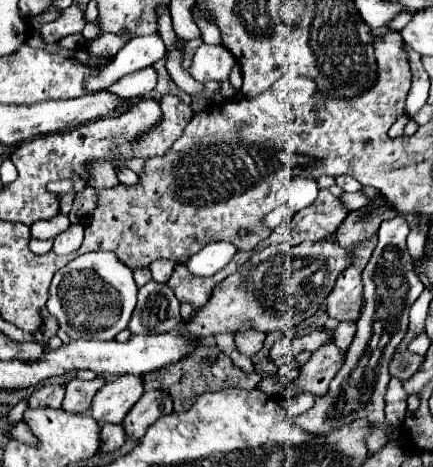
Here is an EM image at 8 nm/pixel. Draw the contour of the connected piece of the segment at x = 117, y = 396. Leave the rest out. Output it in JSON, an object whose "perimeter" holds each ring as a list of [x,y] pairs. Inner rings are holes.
{"perimeter":[[[123,375],[107,381],[103,389],[93,397],[91,415],[97,421],[107,423],[121,423],[127,411],[141,399],[143,395],[143,381],[135,375]]]}

